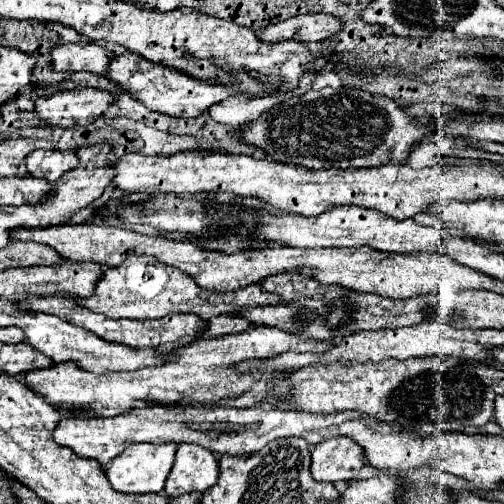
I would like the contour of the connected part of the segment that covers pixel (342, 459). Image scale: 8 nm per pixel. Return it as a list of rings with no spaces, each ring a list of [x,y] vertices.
[[[349,437],[327,439],[311,451],[311,475],[315,481],[351,481],[363,465],[363,449]]]

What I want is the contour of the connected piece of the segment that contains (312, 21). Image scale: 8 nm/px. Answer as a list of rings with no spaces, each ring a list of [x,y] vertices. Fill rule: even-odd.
[[[313,13],[313,15],[301,15],[291,17],[287,21],[279,21],[273,25],[267,25],[263,31],[257,33],[257,37],[265,43],[279,43],[279,41],[323,41],[337,33],[341,29],[341,21],[333,15]]]

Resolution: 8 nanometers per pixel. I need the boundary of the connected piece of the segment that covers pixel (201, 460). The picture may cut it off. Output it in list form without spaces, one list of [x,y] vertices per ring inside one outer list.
[[[181,443],[163,491],[169,497],[179,497],[193,491],[203,493],[213,487],[213,483],[217,483],[217,477],[219,463],[215,453],[199,445]]]

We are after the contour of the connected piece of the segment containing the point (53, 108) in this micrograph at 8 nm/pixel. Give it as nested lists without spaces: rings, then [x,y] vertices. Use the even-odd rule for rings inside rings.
[[[81,89],[81,91],[61,91],[51,97],[37,99],[35,115],[47,121],[51,127],[77,127],[89,125],[99,115],[113,105],[115,97],[109,91],[99,89]]]

